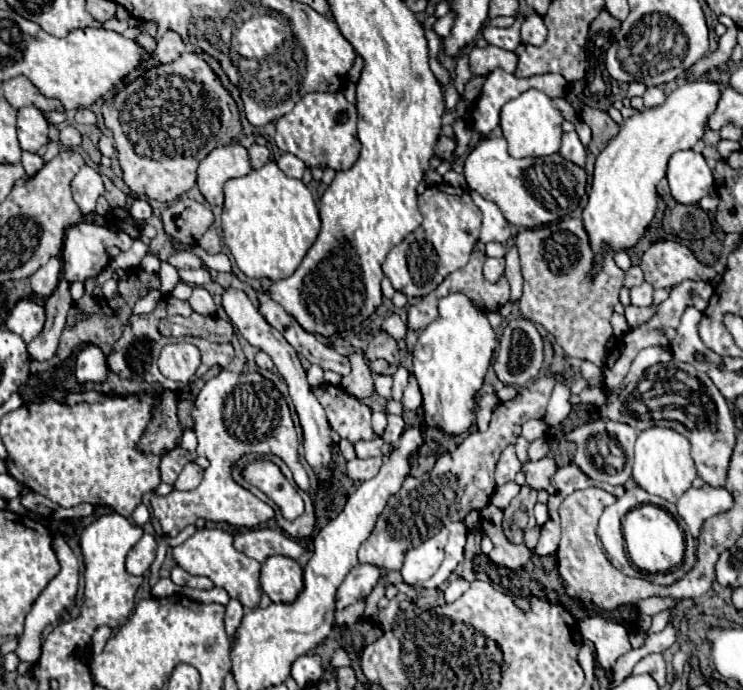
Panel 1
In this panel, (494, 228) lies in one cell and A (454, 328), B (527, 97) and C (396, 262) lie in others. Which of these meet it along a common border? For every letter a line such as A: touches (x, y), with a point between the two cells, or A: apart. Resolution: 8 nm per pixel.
A: apart
B: apart
C: touches (478, 209)

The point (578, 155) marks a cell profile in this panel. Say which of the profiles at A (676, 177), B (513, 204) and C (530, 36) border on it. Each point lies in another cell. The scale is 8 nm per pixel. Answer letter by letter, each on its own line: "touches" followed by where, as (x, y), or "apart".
A: apart
B: touches (568, 160)
C: apart

